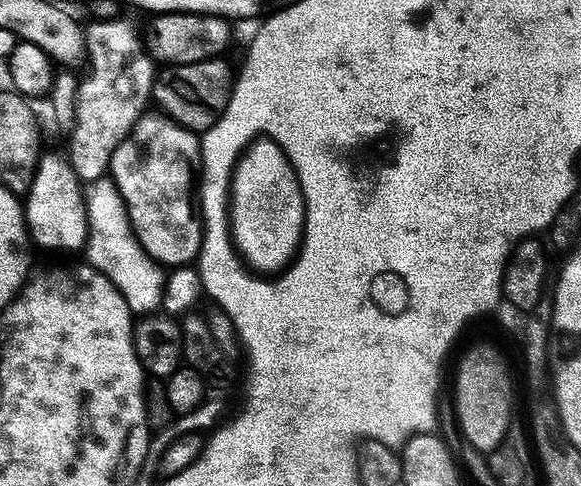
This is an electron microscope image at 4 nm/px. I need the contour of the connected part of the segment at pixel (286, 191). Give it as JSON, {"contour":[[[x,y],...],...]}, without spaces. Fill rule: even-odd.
{"contour":[[[264,136],[256,137],[249,144],[255,148],[255,156],[251,156],[251,151],[246,148],[240,156],[245,160],[251,160],[251,168],[255,168],[255,172],[259,172],[259,176],[239,176],[236,169],[232,172],[228,197],[228,225],[232,244],[246,267],[254,273],[269,276],[282,273],[295,259],[299,246],[303,243],[305,202],[295,168],[289,162],[287,155],[281,150],[281,146],[270,137]],[[259,144],[267,144],[267,148],[271,148],[271,152],[275,152],[275,157],[259,156],[259,152],[263,152],[263,148],[259,148]]]}

